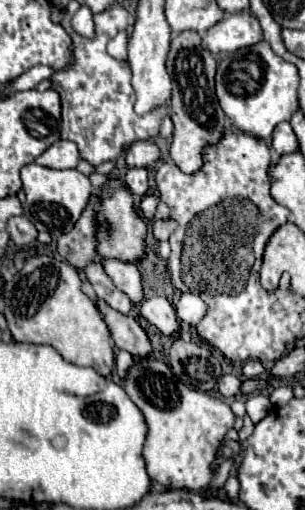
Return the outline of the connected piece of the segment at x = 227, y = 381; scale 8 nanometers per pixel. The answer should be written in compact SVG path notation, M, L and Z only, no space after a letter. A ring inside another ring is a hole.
M222 375L220 381L218 381L218 391L220 391L224 397L238 395L238 393L240 393L240 379L234 377L234 375Z

